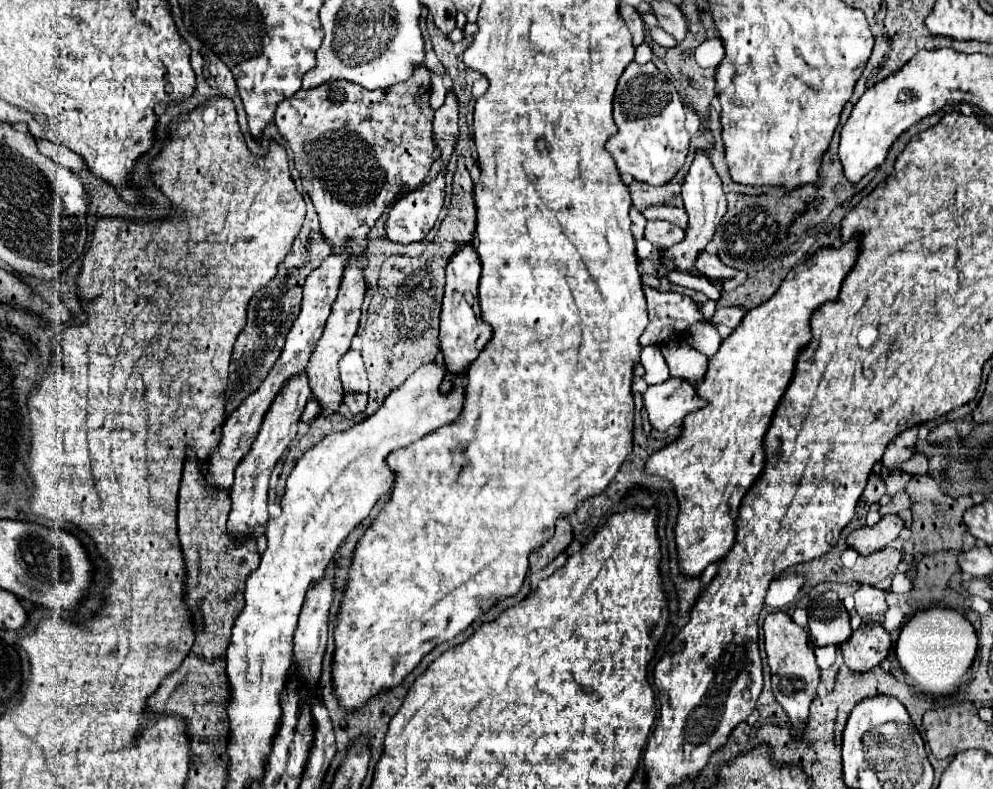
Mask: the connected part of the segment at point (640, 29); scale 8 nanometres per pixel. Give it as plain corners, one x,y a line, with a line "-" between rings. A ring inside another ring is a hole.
624,3
620,5
620,13
622,13
622,17
624,17
624,21
632,33
634,47
638,47
644,41
644,23
642,23
640,15
636,13
636,9
632,5
624,5

